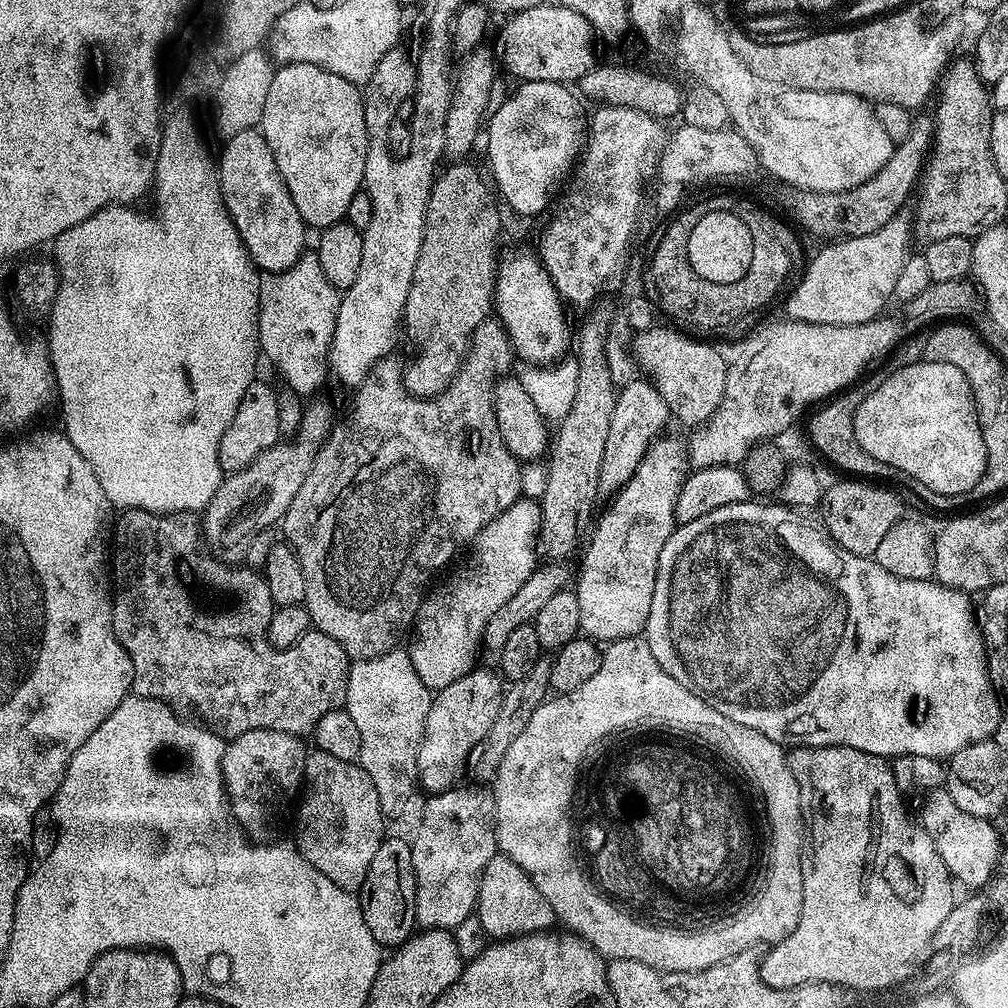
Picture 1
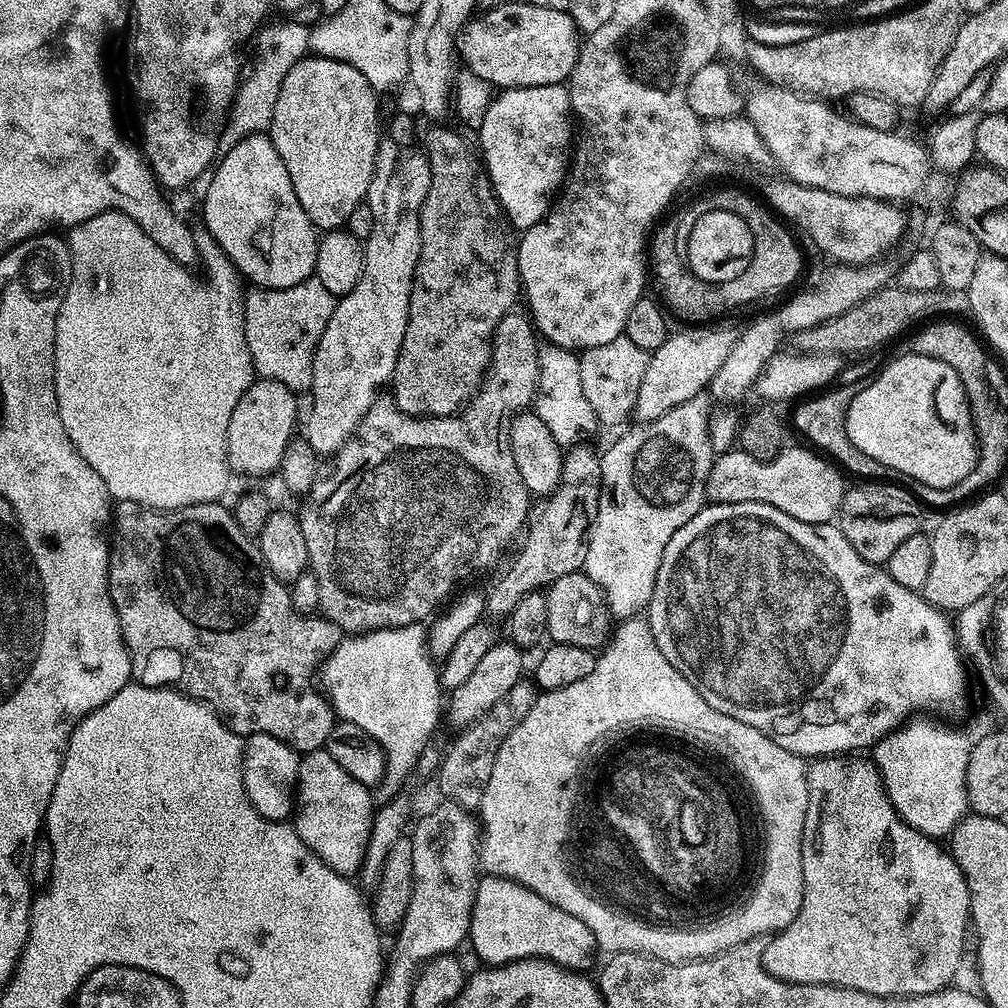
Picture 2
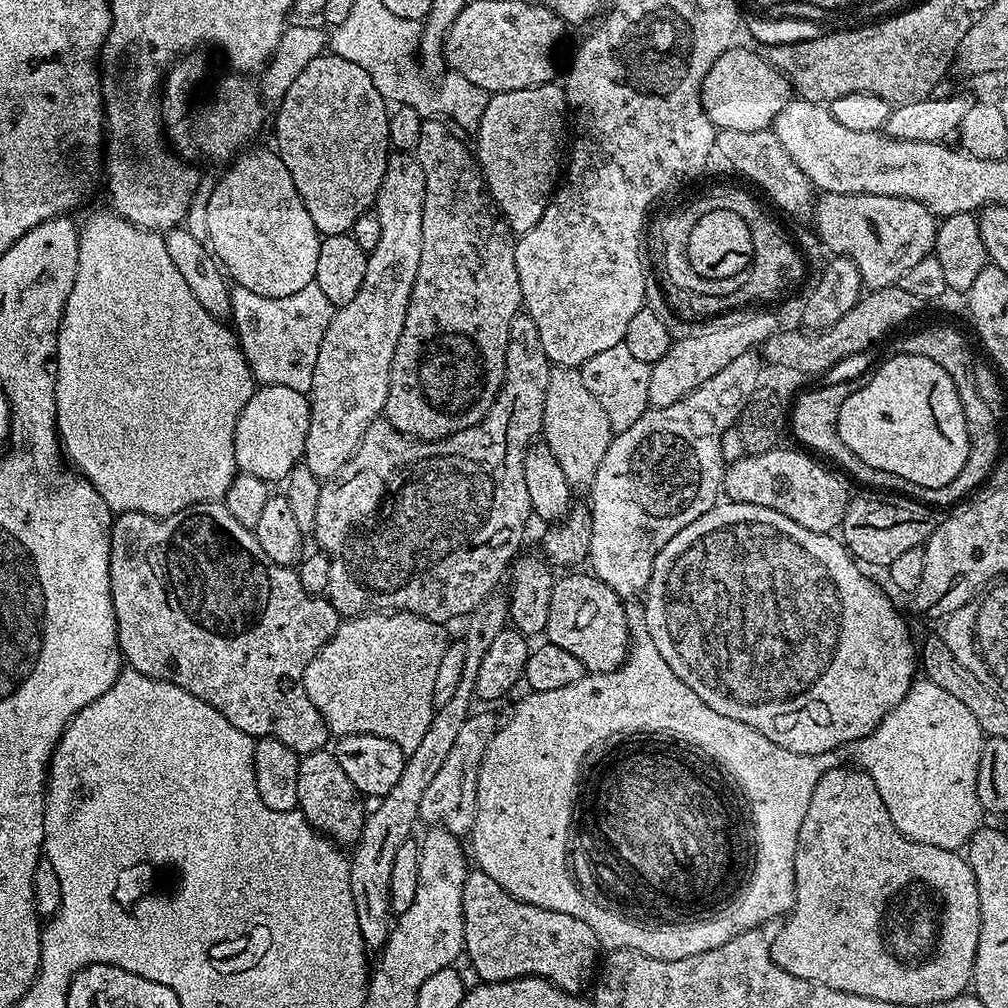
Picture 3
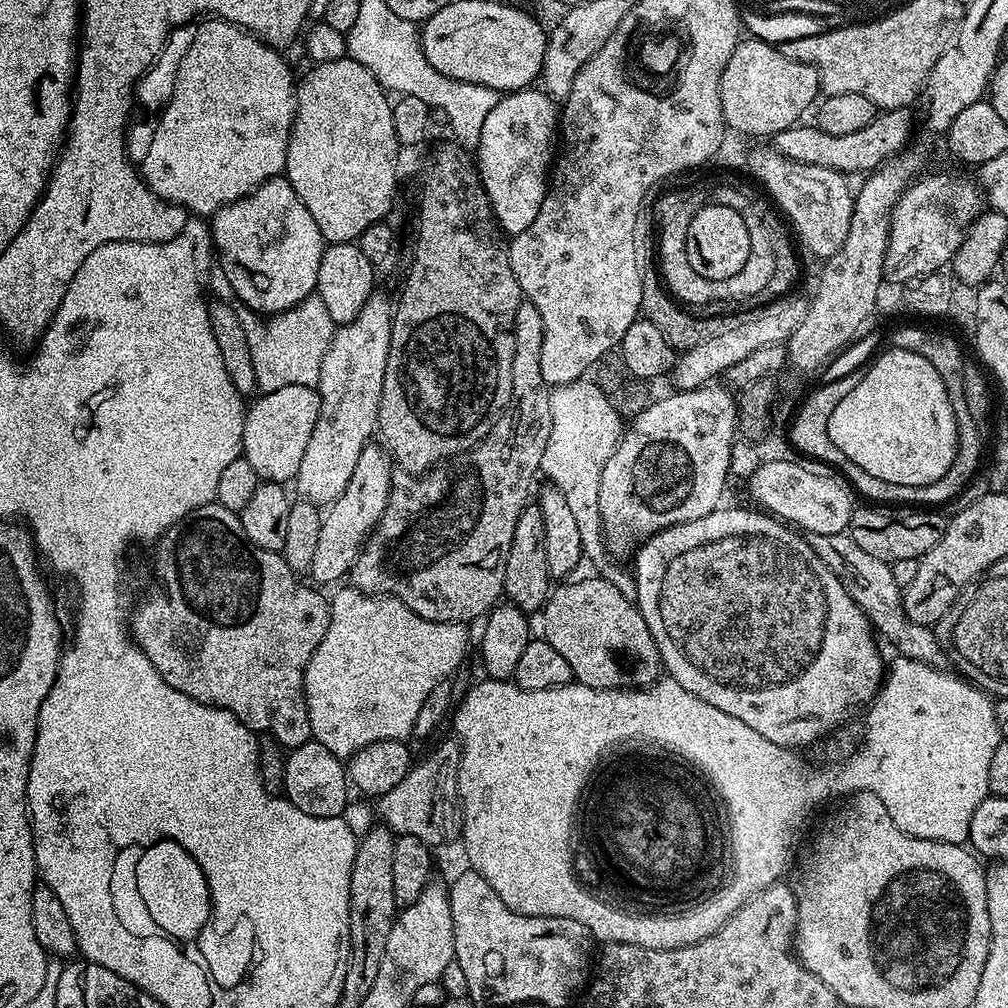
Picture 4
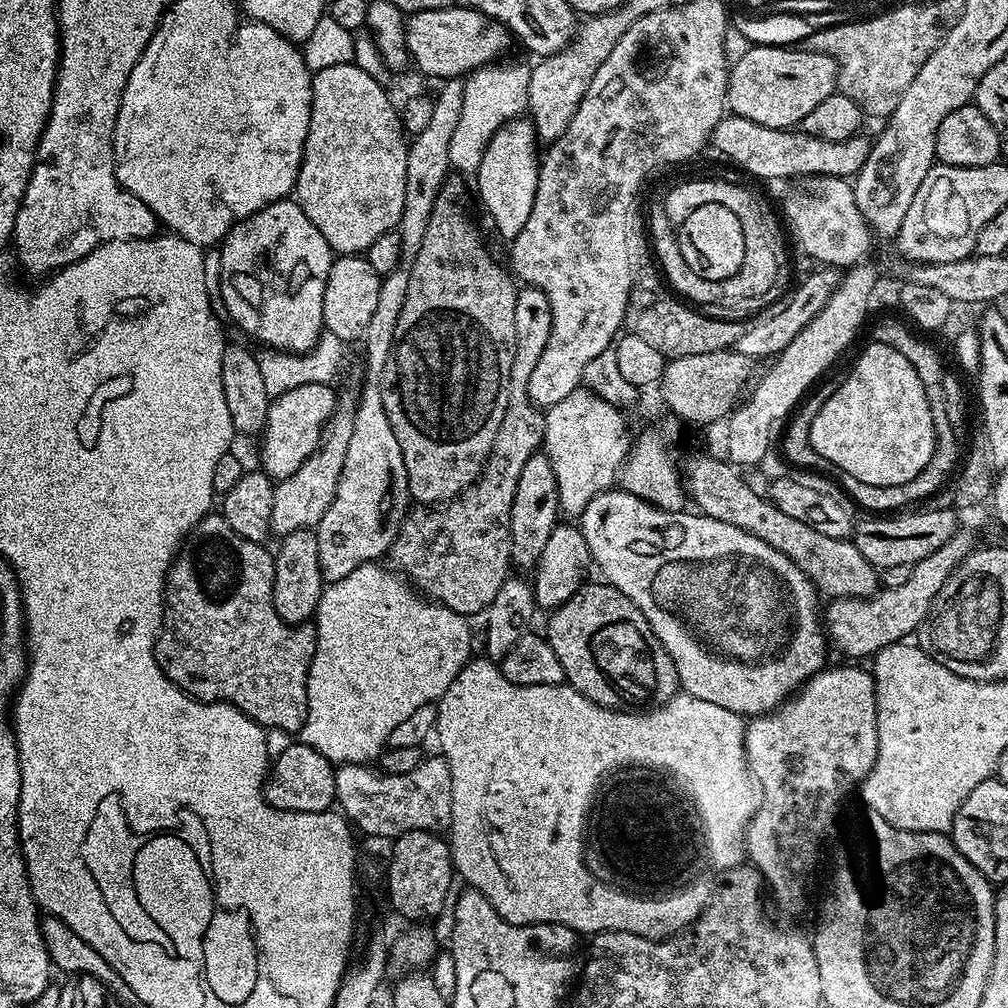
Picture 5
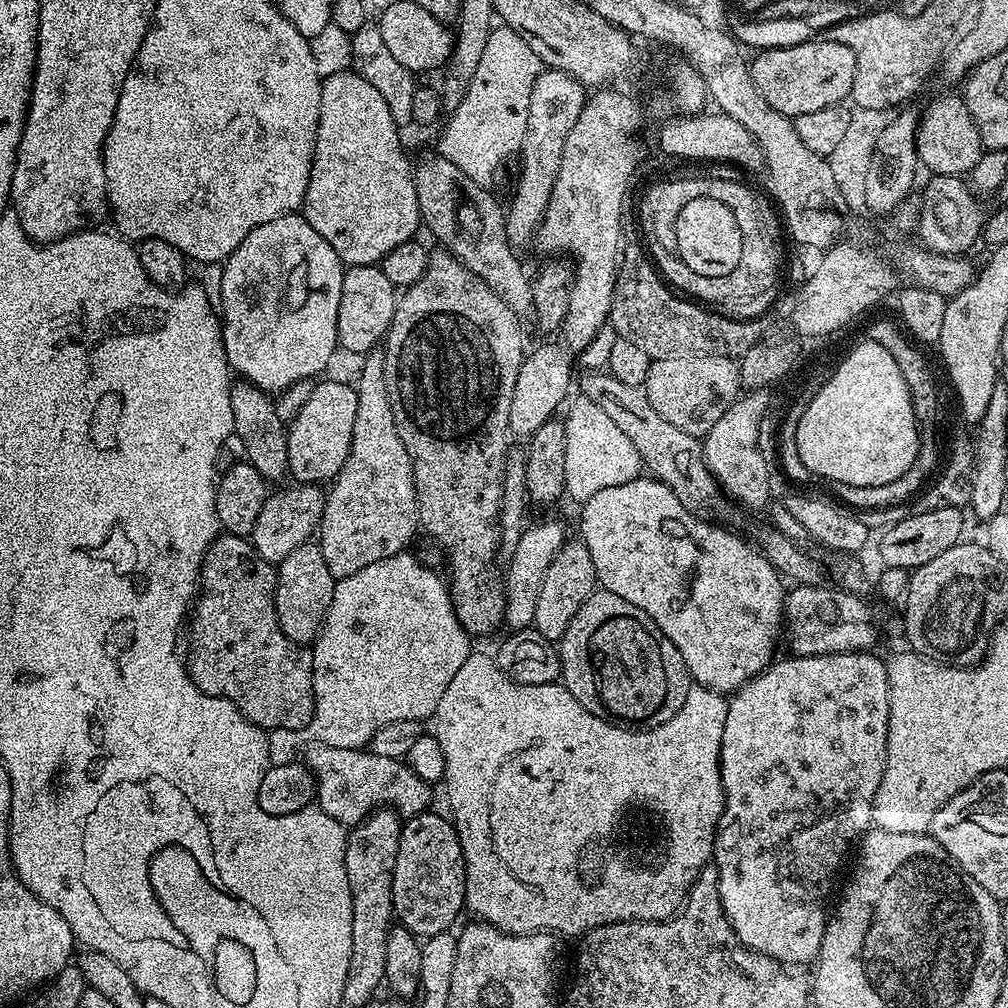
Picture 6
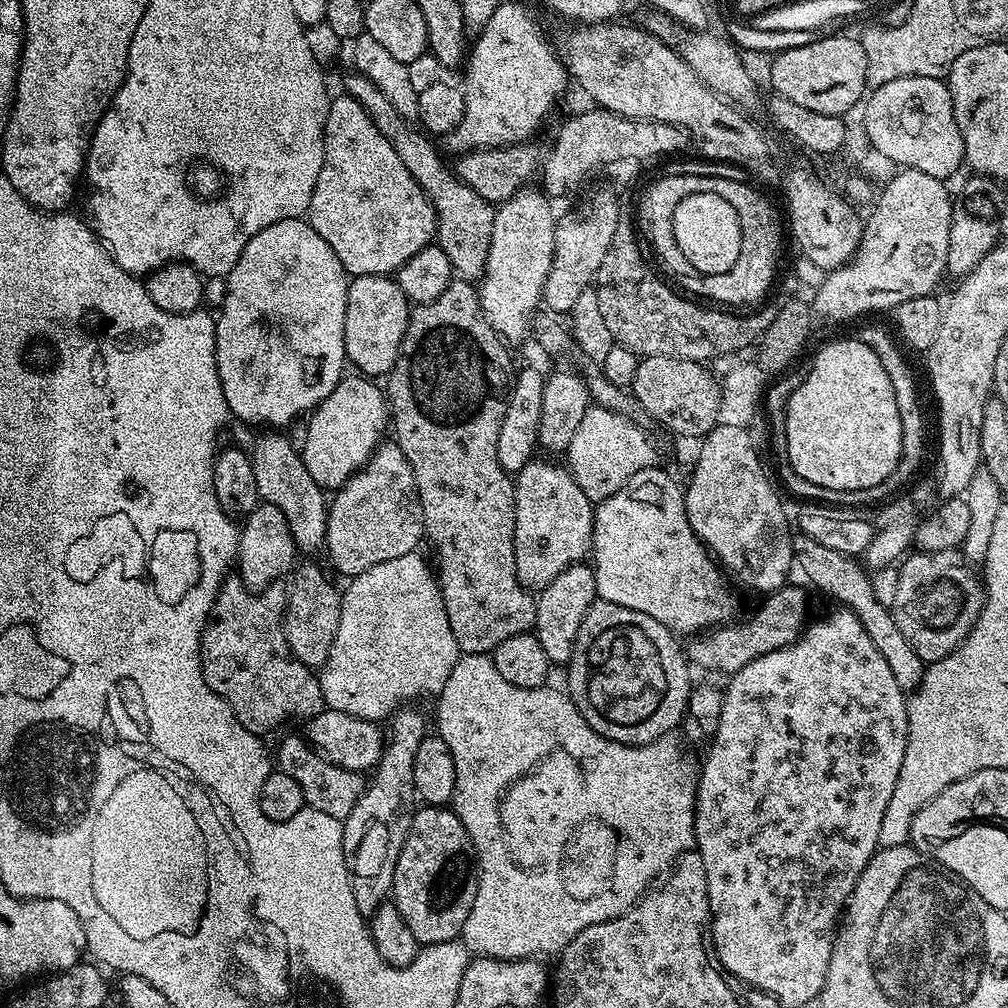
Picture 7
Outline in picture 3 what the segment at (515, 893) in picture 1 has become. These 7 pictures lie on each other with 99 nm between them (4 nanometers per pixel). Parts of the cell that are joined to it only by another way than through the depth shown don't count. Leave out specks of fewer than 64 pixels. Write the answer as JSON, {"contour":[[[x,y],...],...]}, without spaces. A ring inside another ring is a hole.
{"contour":[[[477,868],[469,871],[463,884],[463,922],[465,951],[485,983],[532,975],[550,981],[564,992],[578,994],[587,982],[589,985],[600,960],[597,934],[586,922],[524,903]]]}

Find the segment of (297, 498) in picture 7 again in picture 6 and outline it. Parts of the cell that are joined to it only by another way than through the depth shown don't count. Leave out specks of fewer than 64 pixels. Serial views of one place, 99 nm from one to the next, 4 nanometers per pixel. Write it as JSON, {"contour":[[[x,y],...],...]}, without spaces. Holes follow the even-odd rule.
{"contour":[[[247,382],[233,383],[230,390],[230,410],[234,410],[234,426],[232,427],[235,439],[240,439],[240,444],[244,447],[247,463],[262,474],[265,481],[285,479],[288,476],[288,434],[286,431],[286,421],[278,418],[273,397],[260,388],[255,388],[253,384]]]}

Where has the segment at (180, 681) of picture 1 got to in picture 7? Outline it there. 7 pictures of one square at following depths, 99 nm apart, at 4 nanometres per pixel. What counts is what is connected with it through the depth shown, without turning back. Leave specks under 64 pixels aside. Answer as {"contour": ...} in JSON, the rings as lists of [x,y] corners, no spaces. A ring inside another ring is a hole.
{"contour":[[[239,578],[225,579],[220,585],[216,605],[212,608],[210,623],[200,636],[200,672],[206,686],[210,686],[214,694],[228,703],[246,730],[257,734],[272,732],[287,720],[310,721],[326,708],[319,675],[293,658],[284,637],[284,607],[287,601],[288,589],[283,583],[267,584],[265,588],[250,590]]]}

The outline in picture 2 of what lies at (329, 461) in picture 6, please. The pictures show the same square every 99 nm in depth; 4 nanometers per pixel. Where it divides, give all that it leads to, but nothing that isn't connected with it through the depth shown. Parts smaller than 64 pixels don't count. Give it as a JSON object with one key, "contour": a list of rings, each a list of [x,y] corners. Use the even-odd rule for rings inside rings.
{"contour":[[[253,379],[242,398],[238,398],[238,406],[230,414],[230,426],[226,426],[228,467],[235,475],[237,472],[240,476],[264,476],[279,469],[282,450],[286,450],[286,442],[297,431],[296,400],[297,393],[282,386],[282,382]]]}

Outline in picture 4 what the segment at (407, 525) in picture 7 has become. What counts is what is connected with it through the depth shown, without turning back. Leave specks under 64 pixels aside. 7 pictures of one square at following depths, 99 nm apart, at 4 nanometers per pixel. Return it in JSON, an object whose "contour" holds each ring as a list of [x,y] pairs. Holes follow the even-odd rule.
{"contour":[[[369,442],[362,450],[354,474],[350,474],[350,482],[346,482],[346,490],[333,504],[327,505],[323,513],[322,531],[318,533],[318,542],[314,546],[314,562],[310,562],[307,570],[313,585],[339,585],[339,580],[351,573],[352,563],[360,556],[366,538],[372,535],[388,505],[388,495],[394,483],[392,468],[393,461],[383,447],[375,448],[375,443]]]}

